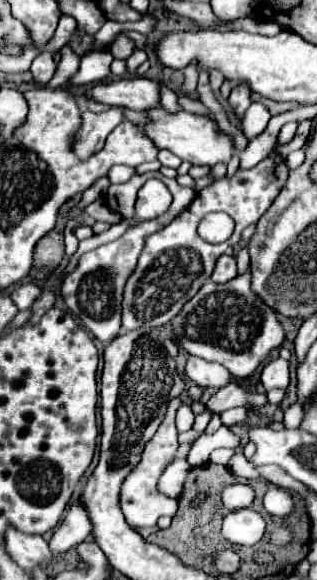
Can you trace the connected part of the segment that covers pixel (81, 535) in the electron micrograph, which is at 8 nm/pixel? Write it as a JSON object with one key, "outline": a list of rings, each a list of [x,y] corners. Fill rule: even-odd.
{"outline":[[[80,496],[72,502],[66,518],[62,520],[62,524],[56,528],[52,540],[50,540],[50,548],[54,556],[60,556],[62,552],[66,552],[68,548],[72,548],[74,544],[84,542],[92,532],[92,522],[88,522],[88,512],[80,500]]]}

